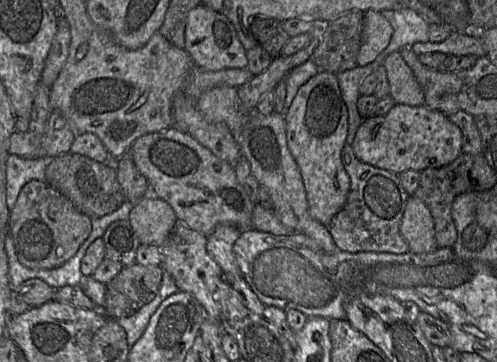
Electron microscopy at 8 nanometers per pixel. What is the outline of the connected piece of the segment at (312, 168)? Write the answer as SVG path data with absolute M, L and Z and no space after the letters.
M321 71L311 77L300 87L284 117L287 145L302 175L309 214L327 227L344 207L350 190L350 177L342 161L348 134L348 113L337 73Z

